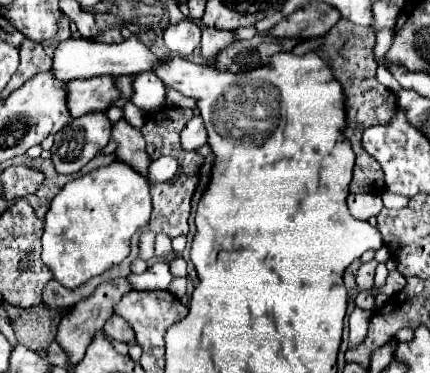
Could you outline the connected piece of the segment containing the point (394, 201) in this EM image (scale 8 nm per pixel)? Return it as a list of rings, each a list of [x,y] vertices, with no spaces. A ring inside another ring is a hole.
[[[385,192],[385,194],[383,194],[383,204],[385,204],[387,208],[403,208],[403,206],[409,204],[409,198],[401,198],[401,196],[395,196],[395,194]]]

